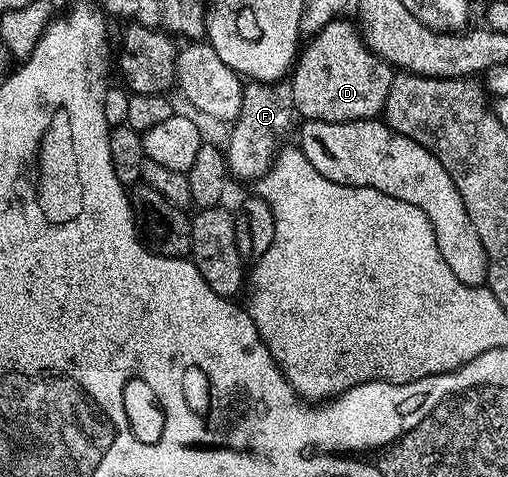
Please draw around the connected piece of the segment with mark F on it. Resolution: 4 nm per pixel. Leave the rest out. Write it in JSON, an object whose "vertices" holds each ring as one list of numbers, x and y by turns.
{"vertices":[[247,82,242,88,240,115,231,126,228,147,225,146,227,167,233,178,257,181,271,168,283,139,295,117,294,88,291,82]]}

